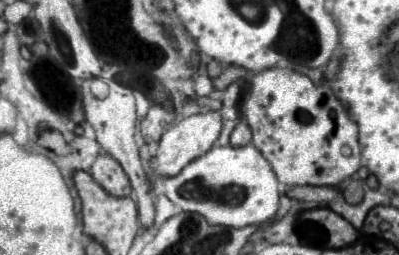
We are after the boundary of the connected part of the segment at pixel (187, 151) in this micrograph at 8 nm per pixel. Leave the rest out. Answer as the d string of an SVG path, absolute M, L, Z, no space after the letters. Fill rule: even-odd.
M209 110L209 112L199 112L193 114L189 118L183 118L181 122L169 126L157 146L157 154L149 160L149 168L153 170L153 174L161 174L161 176L175 176L181 172L183 166L187 166L191 160L195 160L197 156L205 154L219 138L223 128L223 114L219 110Z

